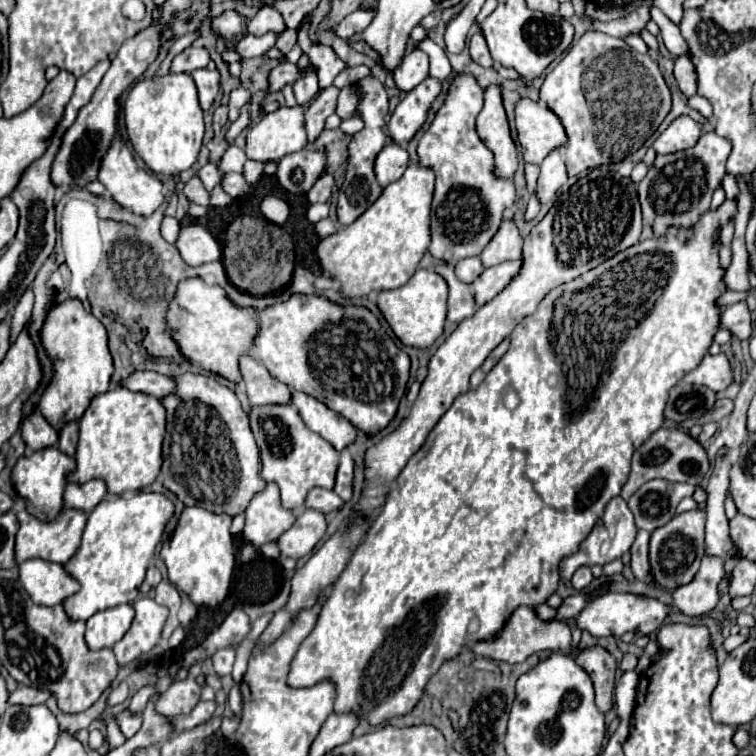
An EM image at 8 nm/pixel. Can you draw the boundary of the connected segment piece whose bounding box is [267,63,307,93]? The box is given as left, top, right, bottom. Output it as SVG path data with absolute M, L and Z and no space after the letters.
M283 63L283 65L277 65L275 69L271 69L269 73L269 85L267 85L267 93L279 93L287 83L293 83L293 79L297 81L307 69L299 71L297 65L293 63Z

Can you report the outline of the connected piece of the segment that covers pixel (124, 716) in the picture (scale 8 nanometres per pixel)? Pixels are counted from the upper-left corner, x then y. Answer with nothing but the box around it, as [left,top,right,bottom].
[115,708,142,737]

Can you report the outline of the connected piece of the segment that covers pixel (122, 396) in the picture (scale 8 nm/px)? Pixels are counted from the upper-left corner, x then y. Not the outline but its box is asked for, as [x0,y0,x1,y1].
[67,387,167,495]

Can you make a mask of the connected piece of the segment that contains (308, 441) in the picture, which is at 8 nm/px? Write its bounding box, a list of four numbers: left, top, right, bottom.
[249,405,339,511]

